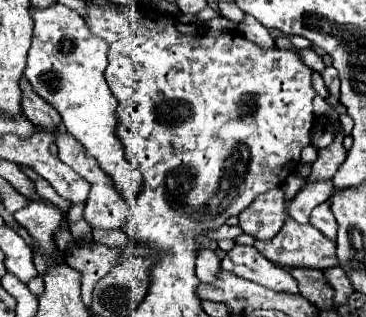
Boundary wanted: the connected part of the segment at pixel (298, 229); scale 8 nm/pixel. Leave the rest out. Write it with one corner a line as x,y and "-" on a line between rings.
287,219
279,235
275,235
269,241
255,241
255,249
261,251
269,261
273,261
279,267
291,269
291,267
315,267
315,269
331,269
339,267
337,255
335,255
335,241
327,239
321,231
317,231
311,225
299,225
293,219

